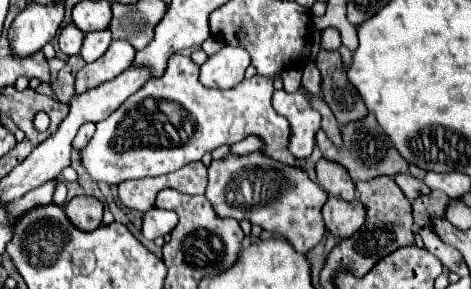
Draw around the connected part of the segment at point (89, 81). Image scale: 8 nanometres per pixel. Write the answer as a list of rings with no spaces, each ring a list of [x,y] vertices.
[[[113,41],[109,49],[93,63],[87,63],[75,77],[75,93],[85,93],[105,81],[111,81],[135,59],[135,49],[127,41]]]

